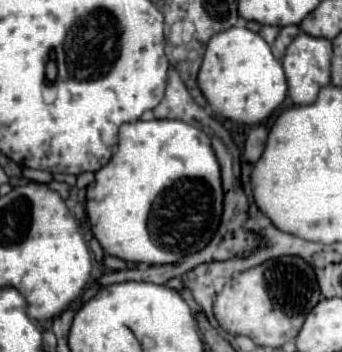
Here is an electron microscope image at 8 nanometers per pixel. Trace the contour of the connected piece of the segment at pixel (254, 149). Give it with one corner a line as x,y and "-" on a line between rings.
258,125
258,127
252,127
252,131
248,133
246,137
246,143
244,143
244,159
248,163
256,163
264,151
264,145
266,145
266,139
268,139
268,131
266,127

